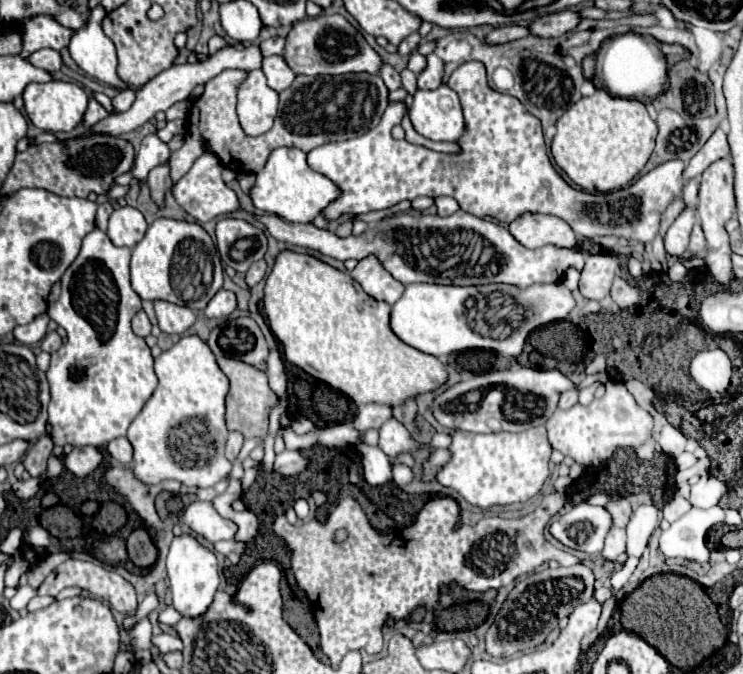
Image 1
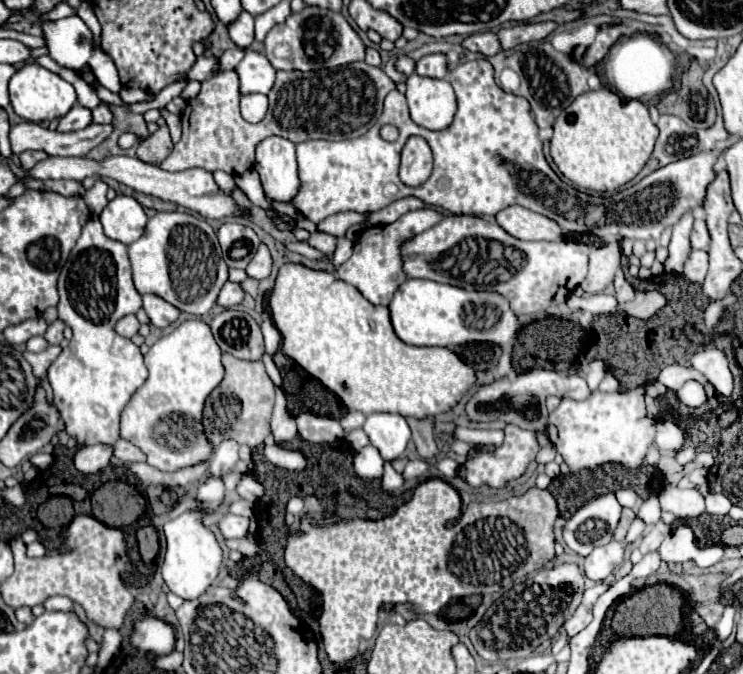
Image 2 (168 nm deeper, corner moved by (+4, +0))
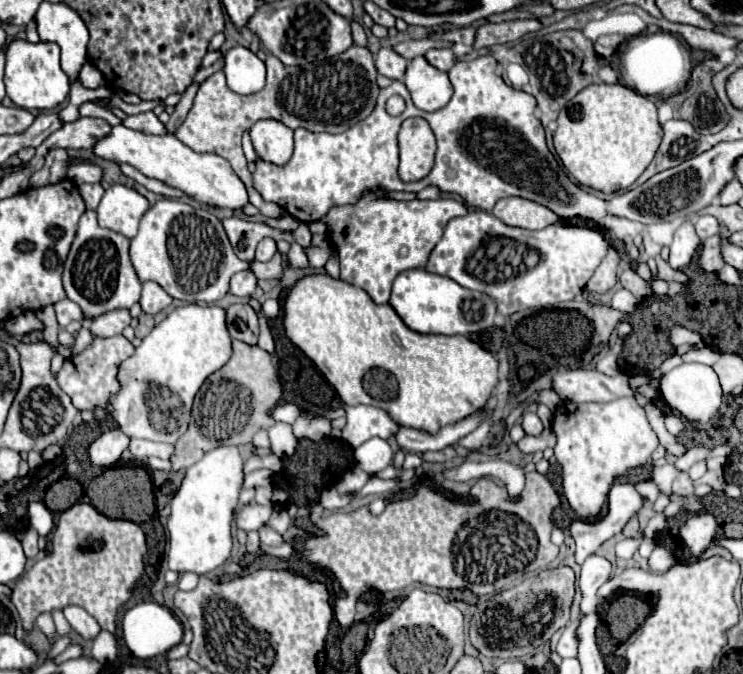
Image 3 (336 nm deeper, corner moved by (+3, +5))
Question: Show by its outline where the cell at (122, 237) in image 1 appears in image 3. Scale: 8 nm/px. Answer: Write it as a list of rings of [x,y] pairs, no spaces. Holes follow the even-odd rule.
[[[111,184],[97,206],[99,224],[127,238],[133,238],[137,234],[139,222],[147,210],[149,200],[137,190],[123,184]]]

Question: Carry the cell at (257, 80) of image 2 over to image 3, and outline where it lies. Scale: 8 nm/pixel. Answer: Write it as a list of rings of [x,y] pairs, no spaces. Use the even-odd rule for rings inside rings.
[[[235,46],[225,54],[223,72],[227,86],[237,94],[255,94],[265,84],[265,64],[243,46]]]

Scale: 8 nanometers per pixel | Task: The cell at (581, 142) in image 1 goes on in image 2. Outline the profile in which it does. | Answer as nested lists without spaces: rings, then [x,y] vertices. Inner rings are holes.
[[[610,89],[588,91],[572,101],[554,121],[554,135],[550,141],[550,155],[560,173],[573,183],[576,189],[589,193],[616,193],[628,181],[632,181],[652,155],[658,137],[658,127],[652,123],[646,105],[634,99],[624,99]]]

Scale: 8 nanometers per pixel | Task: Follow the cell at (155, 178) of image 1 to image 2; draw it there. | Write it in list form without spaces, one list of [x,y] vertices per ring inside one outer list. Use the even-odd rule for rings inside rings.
[[[160,127],[156,133],[152,133],[148,139],[144,139],[138,149],[136,155],[140,161],[150,163],[150,165],[160,165],[172,151],[172,141],[170,141],[170,133],[168,127]]]

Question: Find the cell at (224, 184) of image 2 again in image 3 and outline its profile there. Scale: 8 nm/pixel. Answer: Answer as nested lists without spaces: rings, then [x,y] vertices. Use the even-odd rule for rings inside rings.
[[[119,124],[119,126],[113,126],[107,136],[99,138],[93,144],[93,154],[103,160],[111,160],[115,164],[129,164],[137,168],[143,176],[155,178],[171,188],[177,188],[185,192],[187,196],[191,196],[193,200],[197,200],[199,204],[219,206],[219,208],[229,208],[229,210],[237,210],[249,204],[245,184],[233,172],[231,164],[225,158],[217,154],[193,152],[183,142],[179,142],[173,134],[151,136],[151,134],[143,134],[143,132],[137,132]]]

